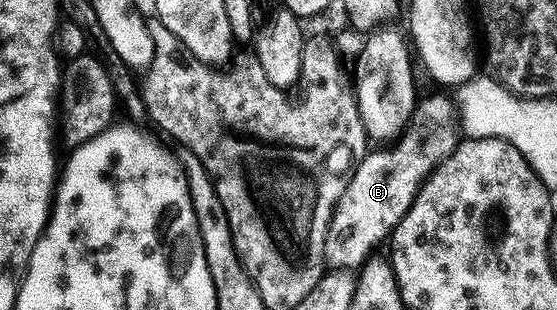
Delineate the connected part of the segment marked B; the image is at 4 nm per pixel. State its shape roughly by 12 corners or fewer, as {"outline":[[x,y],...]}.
{"outline":[[426,96],[367,151],[334,208],[331,269],[357,269],[460,143],[460,108]]}

